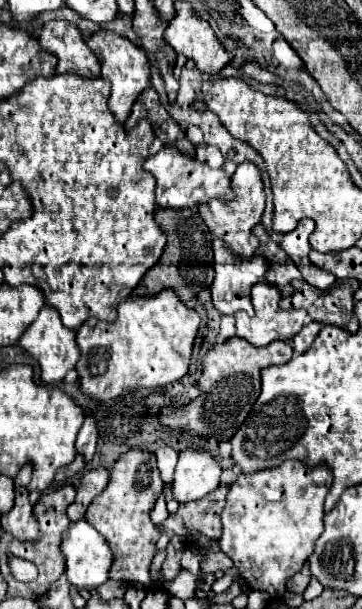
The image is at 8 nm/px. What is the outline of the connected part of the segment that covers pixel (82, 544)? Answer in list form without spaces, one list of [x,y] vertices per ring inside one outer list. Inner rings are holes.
[[[81,519],[79,523],[71,523],[71,527],[65,531],[61,551],[65,555],[65,575],[77,591],[81,591],[81,589],[93,591],[101,583],[107,581],[107,571],[113,563],[113,553],[111,553],[107,541],[103,539],[103,535],[99,531],[95,531],[85,519]]]

